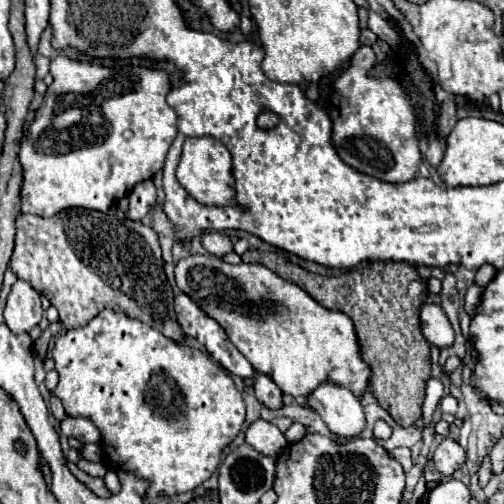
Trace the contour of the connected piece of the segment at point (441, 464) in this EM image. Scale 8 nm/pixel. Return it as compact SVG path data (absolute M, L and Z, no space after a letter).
M444 438L436 446L432 460L434 460L434 466L438 468L438 472L442 476L450 476L466 460L466 452L464 452L464 448L456 440Z

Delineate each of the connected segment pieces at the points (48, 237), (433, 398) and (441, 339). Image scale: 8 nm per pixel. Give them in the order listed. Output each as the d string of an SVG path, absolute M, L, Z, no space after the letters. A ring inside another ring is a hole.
M84 208L60 212L52 218L20 214L16 218L16 246L10 258L10 268L16 278L28 280L52 306L58 308L66 328L84 326L102 308L112 308L150 324L176 342L184 340L184 332L174 314L174 294L162 268L158 236L142 222ZM98 234L100 272L92 254Z
M430 378L426 384L426 400L424 400L424 416L422 416L424 424L432 422L432 412L442 396L444 396L444 386L440 384L440 380Z
M430 302L422 304L420 326L422 326L424 338L438 348L450 346L454 342L454 330L440 304L430 304Z

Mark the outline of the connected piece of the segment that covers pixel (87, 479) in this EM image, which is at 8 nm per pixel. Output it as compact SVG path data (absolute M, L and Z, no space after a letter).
M68 462L68 468L70 468L72 474L74 474L82 484L86 484L94 494L98 494L100 498L108 498L108 496L110 496L110 490L106 488L106 484L104 484L102 478L92 478L92 476L88 476L86 472L82 472L76 464L70 464L70 462Z

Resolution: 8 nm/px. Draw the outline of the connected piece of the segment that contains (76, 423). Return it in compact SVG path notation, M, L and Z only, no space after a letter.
M68 416L60 422L60 431L68 438L76 438L80 442L94 442L94 444L102 442L100 430L88 418Z

